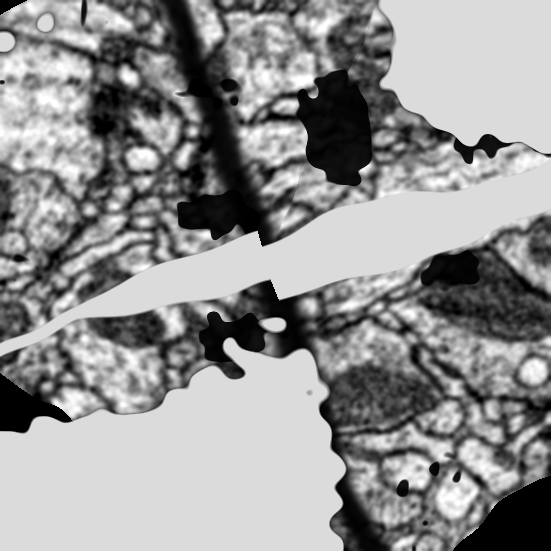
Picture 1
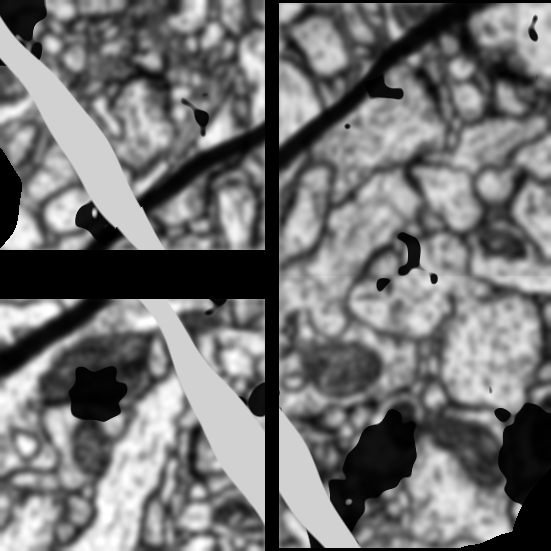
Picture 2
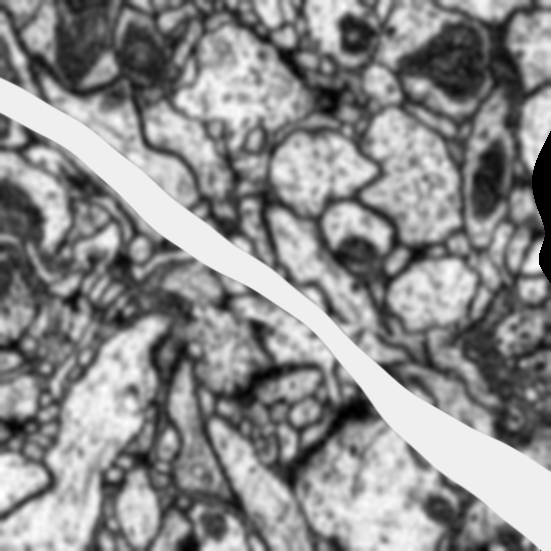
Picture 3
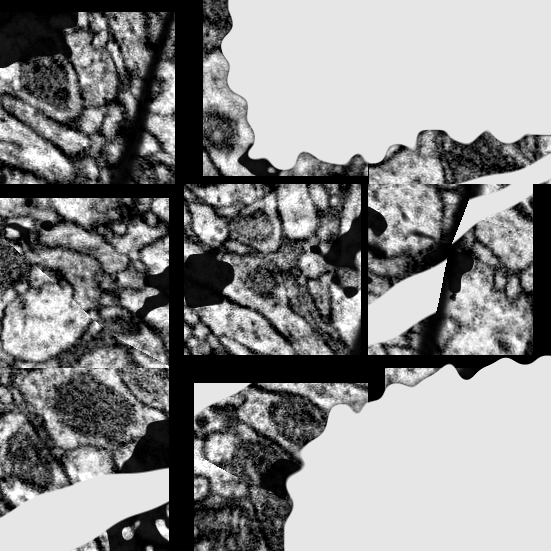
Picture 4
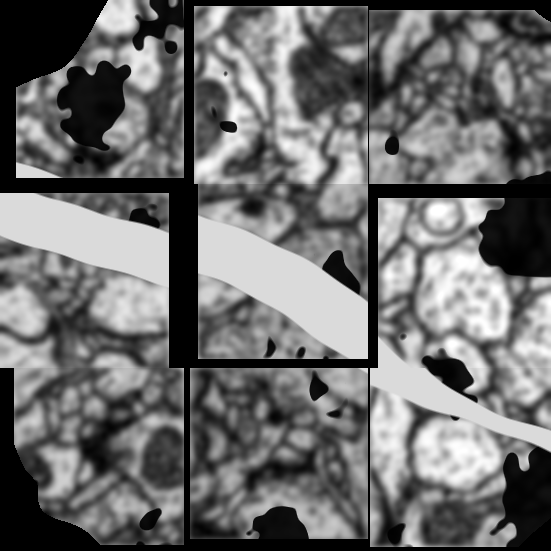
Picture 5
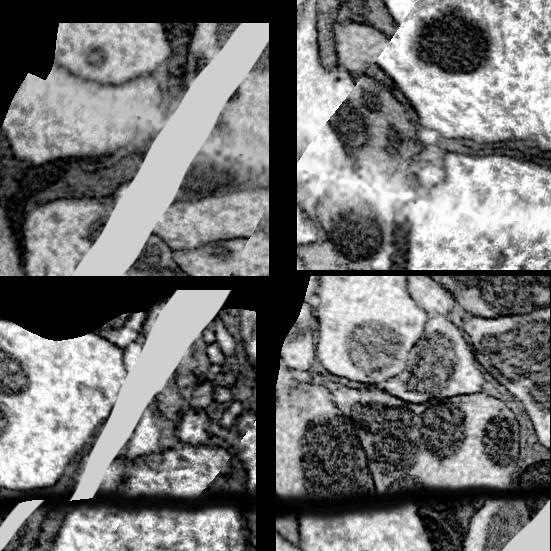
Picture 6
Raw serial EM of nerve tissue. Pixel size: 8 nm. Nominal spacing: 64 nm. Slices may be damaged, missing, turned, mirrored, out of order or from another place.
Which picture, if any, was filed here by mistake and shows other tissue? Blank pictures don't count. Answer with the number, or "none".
6

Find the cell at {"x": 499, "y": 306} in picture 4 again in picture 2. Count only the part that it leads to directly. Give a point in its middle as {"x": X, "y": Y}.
{"x": 361, "y": 366}

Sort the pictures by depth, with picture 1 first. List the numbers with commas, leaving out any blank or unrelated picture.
1, 2, 5, 3, 4

